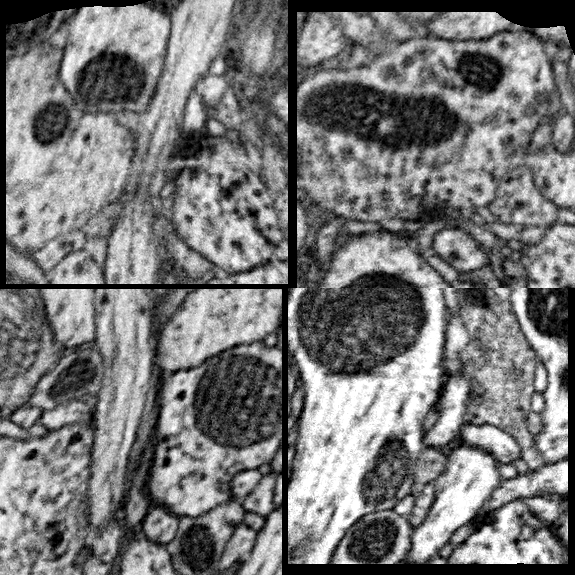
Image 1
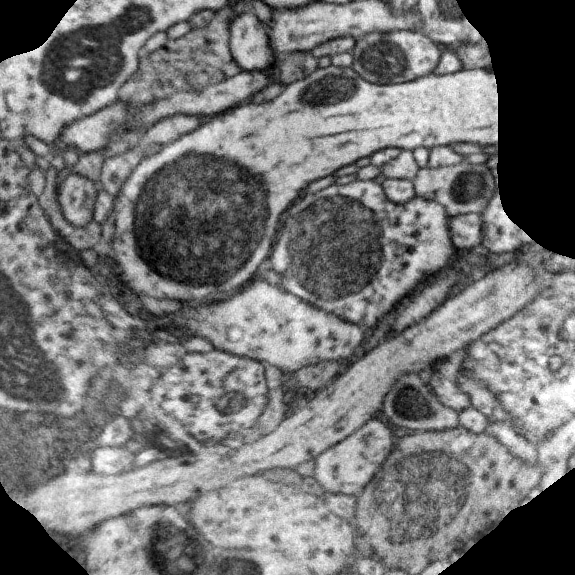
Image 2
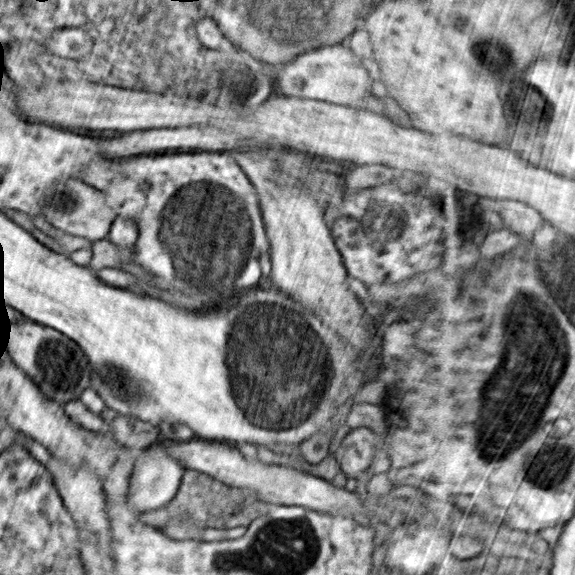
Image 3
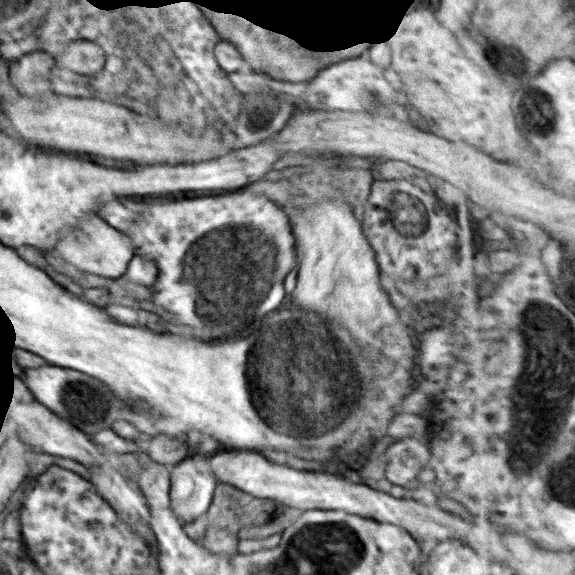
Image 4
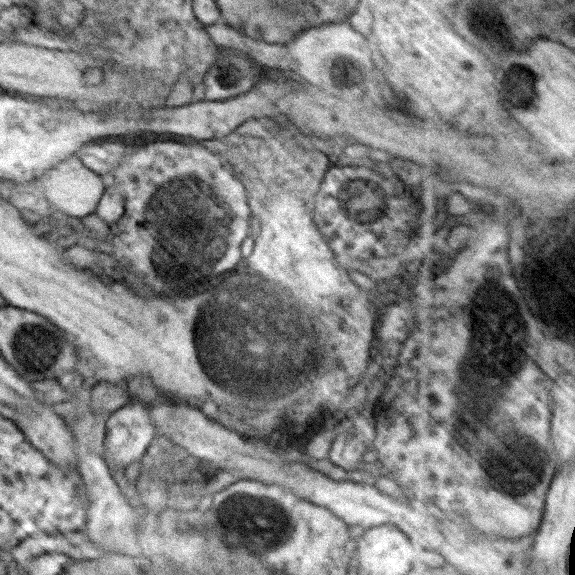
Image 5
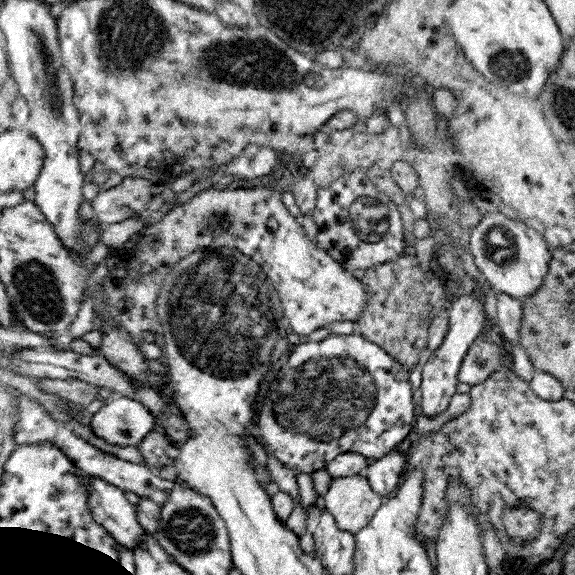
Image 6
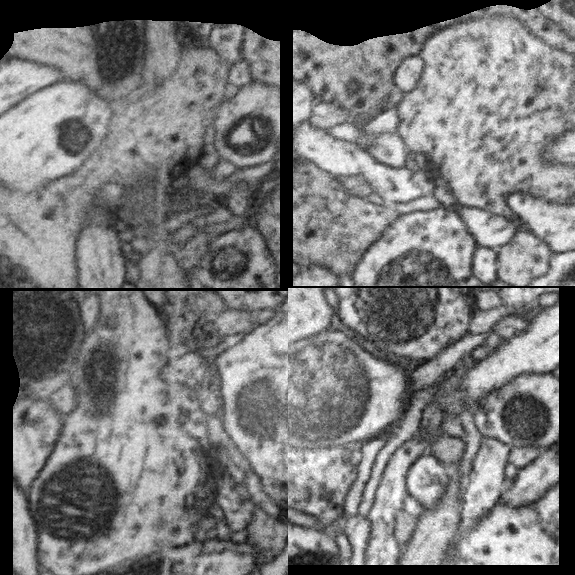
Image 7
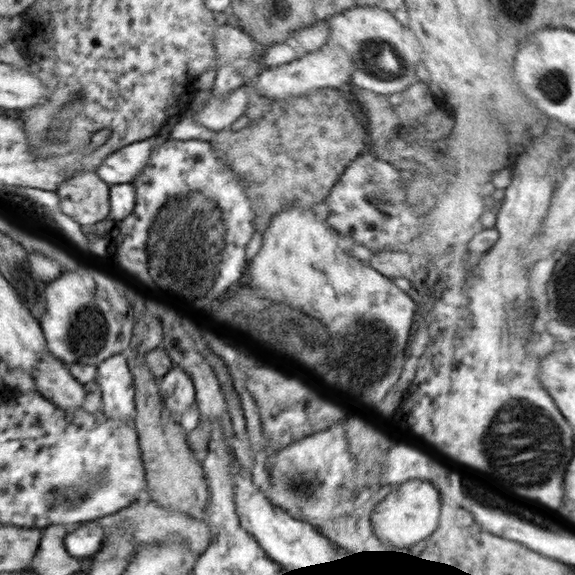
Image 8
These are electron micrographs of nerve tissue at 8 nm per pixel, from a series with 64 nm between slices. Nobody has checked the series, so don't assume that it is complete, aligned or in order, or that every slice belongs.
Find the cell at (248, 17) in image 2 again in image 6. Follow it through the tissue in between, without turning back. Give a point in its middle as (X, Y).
(122, 421)

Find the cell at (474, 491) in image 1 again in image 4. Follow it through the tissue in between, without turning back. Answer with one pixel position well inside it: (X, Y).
(39, 427)

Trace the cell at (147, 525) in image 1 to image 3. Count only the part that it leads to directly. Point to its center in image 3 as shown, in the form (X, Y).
(100, 172)

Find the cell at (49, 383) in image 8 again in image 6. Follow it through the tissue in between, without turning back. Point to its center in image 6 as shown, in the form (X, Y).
(108, 505)

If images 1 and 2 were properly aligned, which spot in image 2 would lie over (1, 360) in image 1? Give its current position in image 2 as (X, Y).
(445, 474)

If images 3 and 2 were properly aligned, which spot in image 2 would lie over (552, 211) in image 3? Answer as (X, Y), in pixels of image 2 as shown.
(94, 483)

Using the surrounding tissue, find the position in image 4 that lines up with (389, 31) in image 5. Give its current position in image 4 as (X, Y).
(407, 60)

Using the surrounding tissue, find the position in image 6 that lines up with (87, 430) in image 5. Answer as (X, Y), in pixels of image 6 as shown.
(113, 463)

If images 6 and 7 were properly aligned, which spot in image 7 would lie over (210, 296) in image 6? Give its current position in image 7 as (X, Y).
(296, 405)

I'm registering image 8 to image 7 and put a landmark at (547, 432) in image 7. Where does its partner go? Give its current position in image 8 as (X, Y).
(64, 348)

